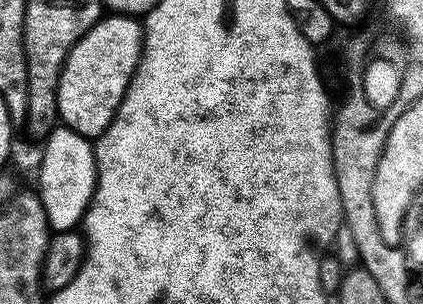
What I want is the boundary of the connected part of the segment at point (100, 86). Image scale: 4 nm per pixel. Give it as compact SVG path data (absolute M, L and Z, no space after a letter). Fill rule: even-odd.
M105 16L71 48L57 85L60 121L82 138L96 140L111 124L141 63L143 26L133 16Z

